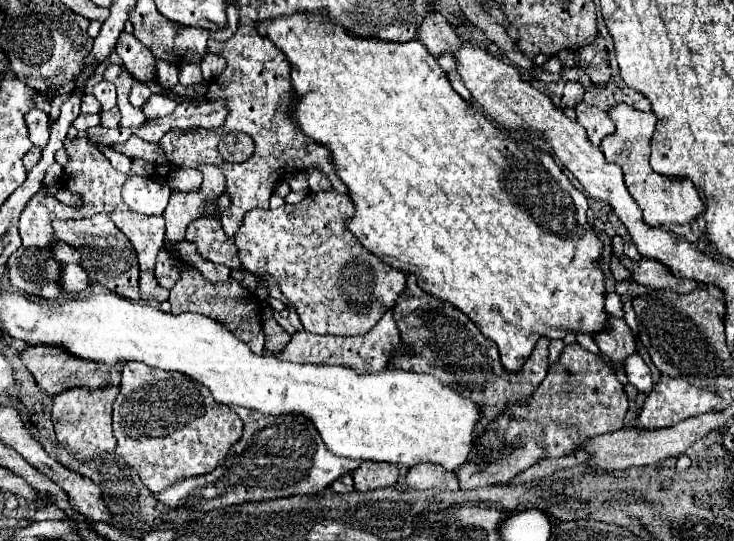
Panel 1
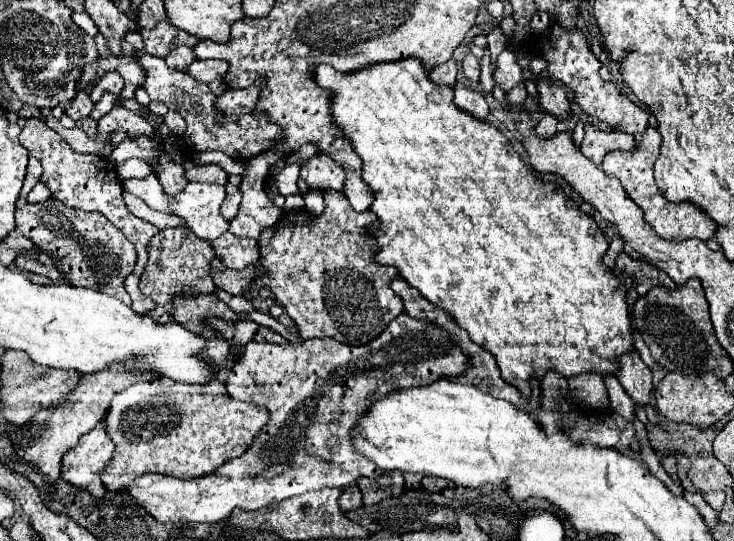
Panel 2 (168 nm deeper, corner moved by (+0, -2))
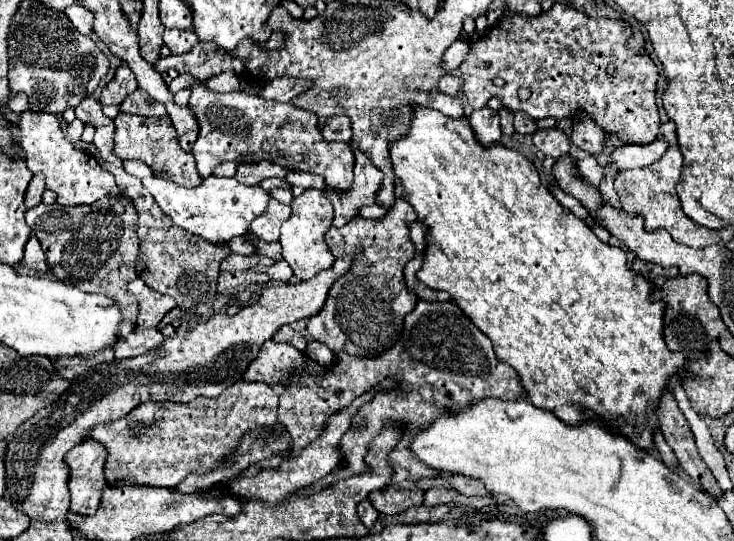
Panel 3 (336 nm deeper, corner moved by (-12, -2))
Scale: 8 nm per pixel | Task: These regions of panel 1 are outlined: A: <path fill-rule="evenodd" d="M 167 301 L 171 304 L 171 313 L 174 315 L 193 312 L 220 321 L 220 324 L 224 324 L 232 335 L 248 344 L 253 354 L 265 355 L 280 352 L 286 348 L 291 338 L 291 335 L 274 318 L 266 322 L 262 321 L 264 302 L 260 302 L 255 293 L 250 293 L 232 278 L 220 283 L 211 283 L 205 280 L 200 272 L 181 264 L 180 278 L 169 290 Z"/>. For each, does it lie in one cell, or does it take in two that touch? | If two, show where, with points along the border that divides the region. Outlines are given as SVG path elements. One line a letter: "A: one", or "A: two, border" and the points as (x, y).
A: two, border (263, 322), (261, 324), (261, 331), (264, 334), (263, 348), (266, 353)

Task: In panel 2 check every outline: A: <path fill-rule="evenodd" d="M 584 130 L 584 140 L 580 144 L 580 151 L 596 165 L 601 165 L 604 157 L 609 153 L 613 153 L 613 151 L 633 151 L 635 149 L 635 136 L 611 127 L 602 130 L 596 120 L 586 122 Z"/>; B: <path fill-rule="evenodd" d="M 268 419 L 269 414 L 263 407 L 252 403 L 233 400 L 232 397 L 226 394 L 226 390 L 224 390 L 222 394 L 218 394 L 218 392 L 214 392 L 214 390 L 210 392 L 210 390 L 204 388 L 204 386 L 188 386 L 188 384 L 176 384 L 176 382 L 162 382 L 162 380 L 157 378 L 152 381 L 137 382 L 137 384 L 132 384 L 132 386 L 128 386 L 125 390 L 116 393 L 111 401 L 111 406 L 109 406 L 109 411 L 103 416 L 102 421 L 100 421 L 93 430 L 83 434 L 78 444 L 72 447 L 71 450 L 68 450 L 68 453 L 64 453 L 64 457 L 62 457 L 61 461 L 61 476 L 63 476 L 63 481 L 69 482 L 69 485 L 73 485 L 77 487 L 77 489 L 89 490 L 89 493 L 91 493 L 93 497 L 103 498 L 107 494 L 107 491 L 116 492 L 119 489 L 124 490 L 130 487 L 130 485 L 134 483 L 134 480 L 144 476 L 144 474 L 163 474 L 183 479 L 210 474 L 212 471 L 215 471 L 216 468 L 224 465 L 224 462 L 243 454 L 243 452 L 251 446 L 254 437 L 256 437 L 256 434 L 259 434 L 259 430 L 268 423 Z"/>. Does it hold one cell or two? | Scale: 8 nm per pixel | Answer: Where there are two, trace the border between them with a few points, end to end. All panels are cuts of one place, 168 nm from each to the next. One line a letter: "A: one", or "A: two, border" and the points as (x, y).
A: one
B: two, border (106, 414), (104, 424), (114, 446), (113, 453), (100, 475), (100, 480), (107, 490)

